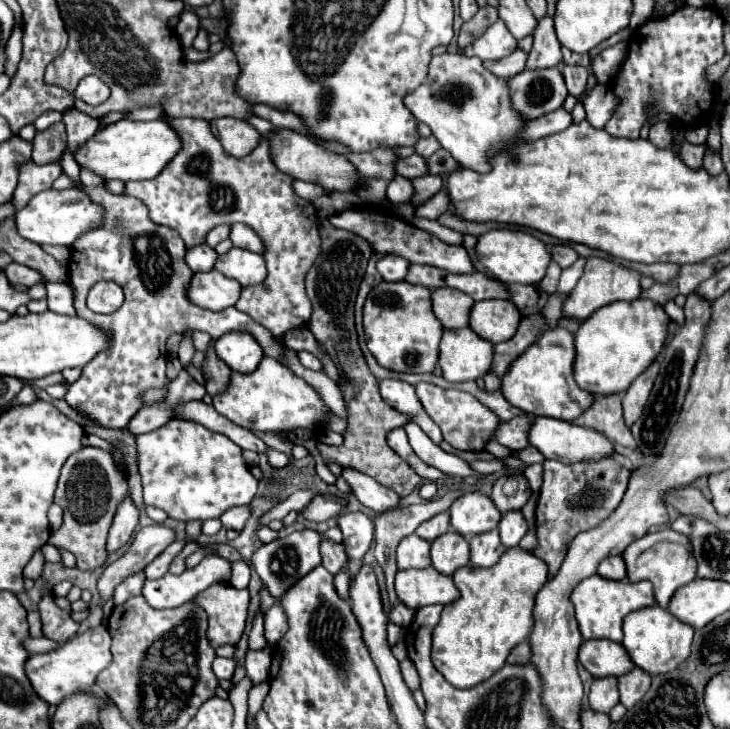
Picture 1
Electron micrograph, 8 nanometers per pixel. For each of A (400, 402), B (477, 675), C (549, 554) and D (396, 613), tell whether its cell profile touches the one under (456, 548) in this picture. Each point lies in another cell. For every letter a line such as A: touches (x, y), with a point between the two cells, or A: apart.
A: apart
B: touches (460, 567)
C: apart
D: apart

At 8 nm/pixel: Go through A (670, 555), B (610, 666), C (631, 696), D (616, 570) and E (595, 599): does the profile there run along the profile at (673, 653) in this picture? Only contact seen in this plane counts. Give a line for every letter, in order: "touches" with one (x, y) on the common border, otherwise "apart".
A: touches (660, 606)
B: touches (628, 654)
C: touches (643, 670)
D: apart
E: touches (627, 614)

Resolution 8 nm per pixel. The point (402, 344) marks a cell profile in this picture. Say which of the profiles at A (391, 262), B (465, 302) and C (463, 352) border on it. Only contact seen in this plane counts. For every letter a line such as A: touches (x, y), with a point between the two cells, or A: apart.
A: touches (392, 281)
B: touches (434, 313)
C: touches (439, 346)

